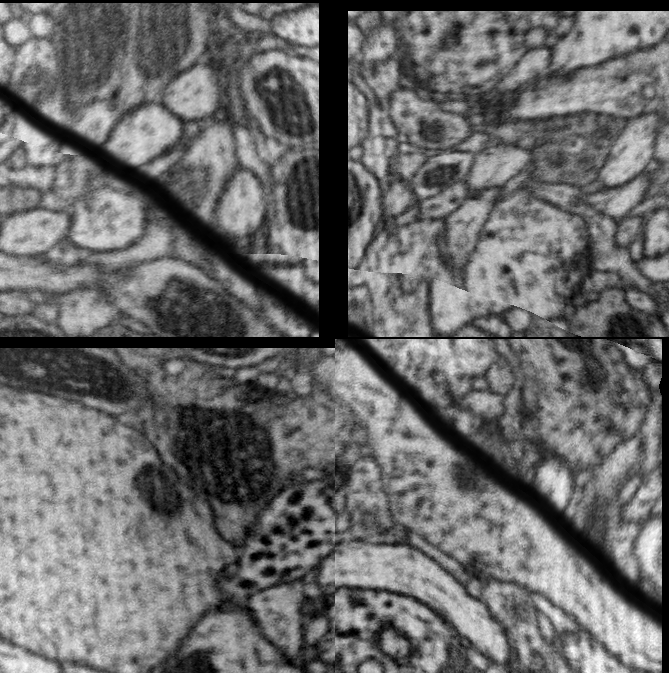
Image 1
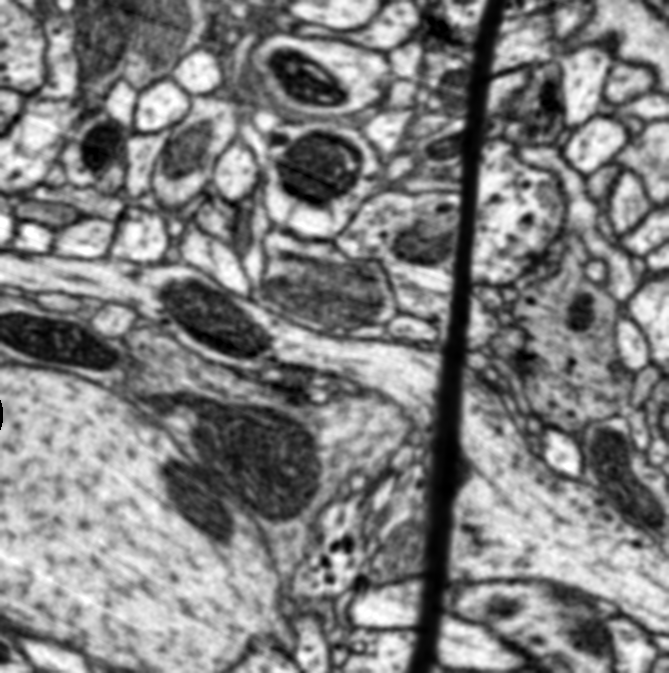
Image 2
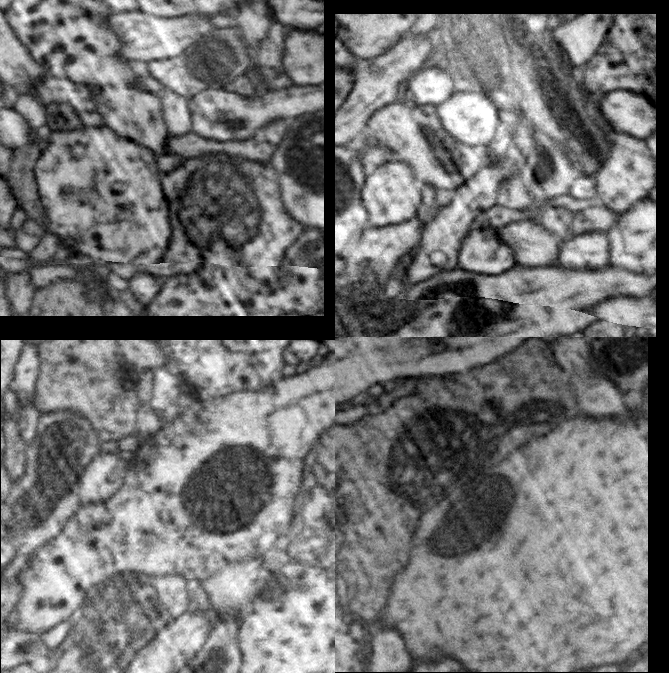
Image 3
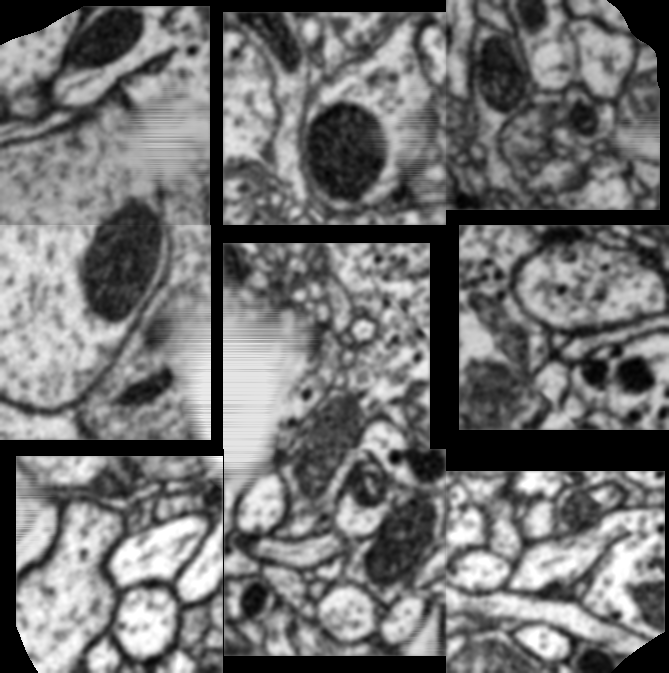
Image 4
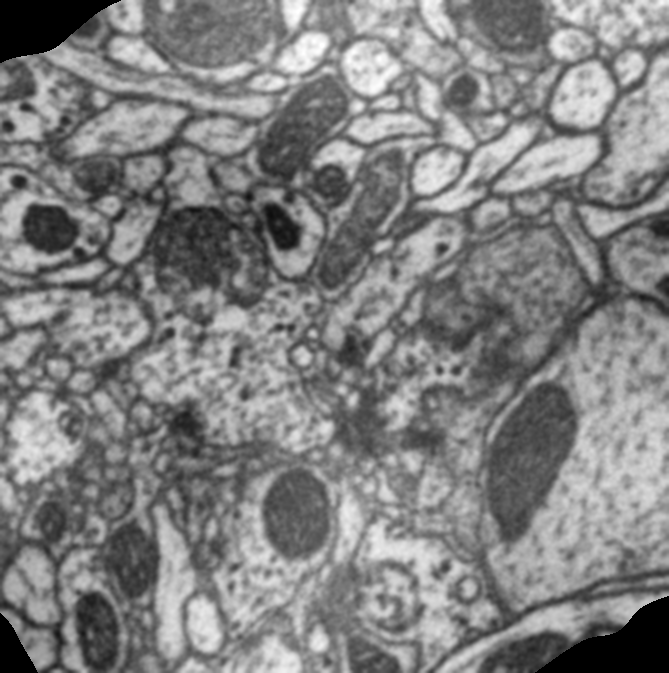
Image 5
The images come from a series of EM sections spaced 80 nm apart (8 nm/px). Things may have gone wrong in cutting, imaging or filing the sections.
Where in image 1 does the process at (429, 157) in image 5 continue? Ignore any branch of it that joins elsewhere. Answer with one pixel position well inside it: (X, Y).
(106, 221)

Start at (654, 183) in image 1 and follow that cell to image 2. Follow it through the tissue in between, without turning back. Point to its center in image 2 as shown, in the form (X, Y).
(652, 105)

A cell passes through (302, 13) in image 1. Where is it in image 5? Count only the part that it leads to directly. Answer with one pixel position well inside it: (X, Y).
(134, 52)

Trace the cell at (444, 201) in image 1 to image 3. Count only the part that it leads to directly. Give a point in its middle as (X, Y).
(176, 114)

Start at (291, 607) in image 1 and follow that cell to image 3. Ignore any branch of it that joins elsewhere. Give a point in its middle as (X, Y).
(390, 660)

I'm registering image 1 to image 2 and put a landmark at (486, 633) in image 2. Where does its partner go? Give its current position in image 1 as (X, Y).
(506, 630)

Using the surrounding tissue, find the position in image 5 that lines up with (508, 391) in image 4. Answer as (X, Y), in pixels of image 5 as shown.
(195, 253)

